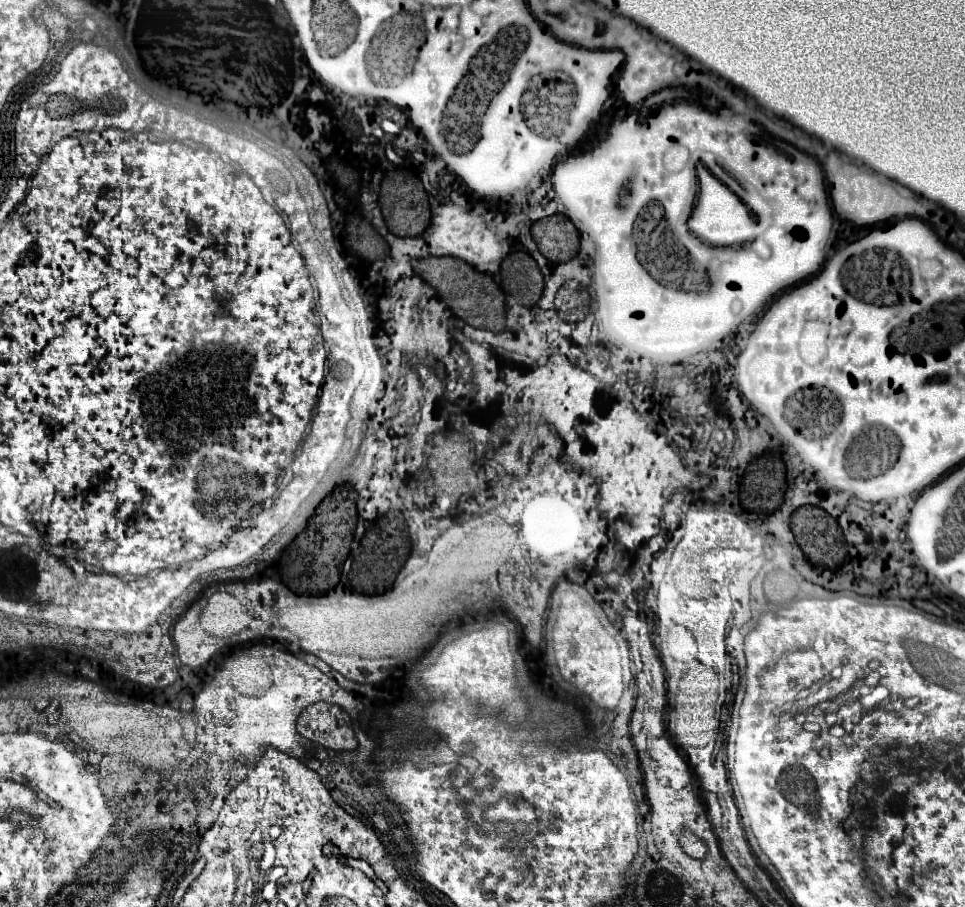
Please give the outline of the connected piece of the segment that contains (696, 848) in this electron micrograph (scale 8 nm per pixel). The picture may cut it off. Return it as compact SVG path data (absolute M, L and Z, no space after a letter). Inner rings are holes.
M684 830L684 832L678 836L678 840L680 840L680 848L682 848L688 856L704 858L706 852L708 852L706 844L704 844L696 834L692 834L692 832L688 832L688 830Z

